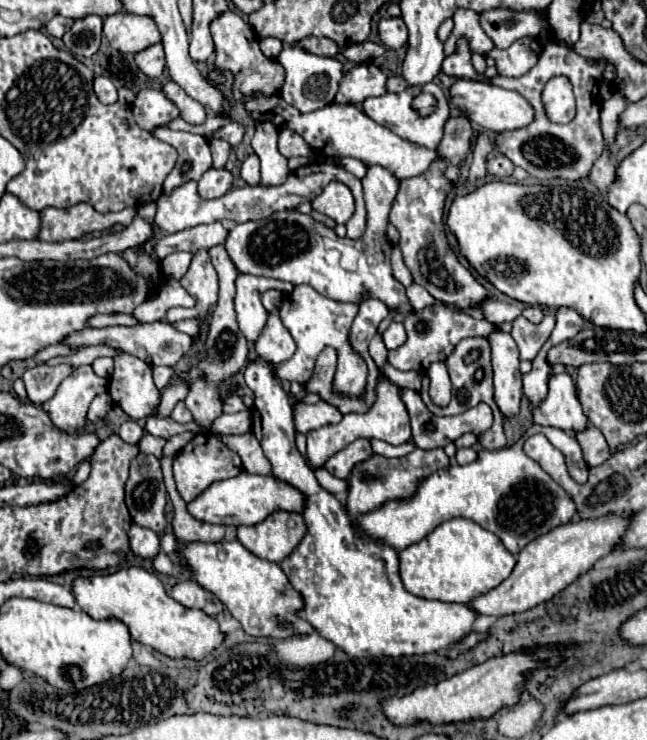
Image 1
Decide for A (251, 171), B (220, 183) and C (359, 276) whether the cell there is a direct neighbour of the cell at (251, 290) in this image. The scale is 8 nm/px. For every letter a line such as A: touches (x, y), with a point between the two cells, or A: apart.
A: apart
B: apart
C: touches (267, 277)

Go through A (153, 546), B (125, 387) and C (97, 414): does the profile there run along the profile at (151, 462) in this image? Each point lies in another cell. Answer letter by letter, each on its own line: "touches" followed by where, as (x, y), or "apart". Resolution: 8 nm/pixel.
A: touches (146, 527)
B: apart
C: apart

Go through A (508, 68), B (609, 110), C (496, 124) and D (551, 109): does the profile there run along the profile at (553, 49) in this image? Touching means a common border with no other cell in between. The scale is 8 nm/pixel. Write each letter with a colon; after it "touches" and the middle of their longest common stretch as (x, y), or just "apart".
A: touches (524, 73)
B: touches (600, 126)
C: touches (507, 89)
D: touches (573, 95)

